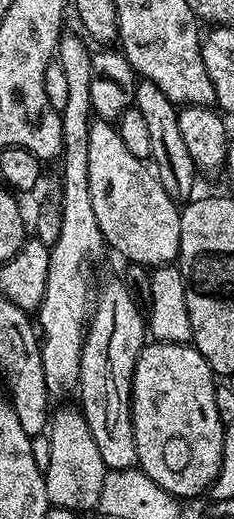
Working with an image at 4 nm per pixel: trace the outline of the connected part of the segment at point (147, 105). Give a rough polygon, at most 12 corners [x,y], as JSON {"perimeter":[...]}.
{"perimeter":[[141,79],[149,159],[172,199],[194,194],[199,169],[179,130],[178,104]]}

